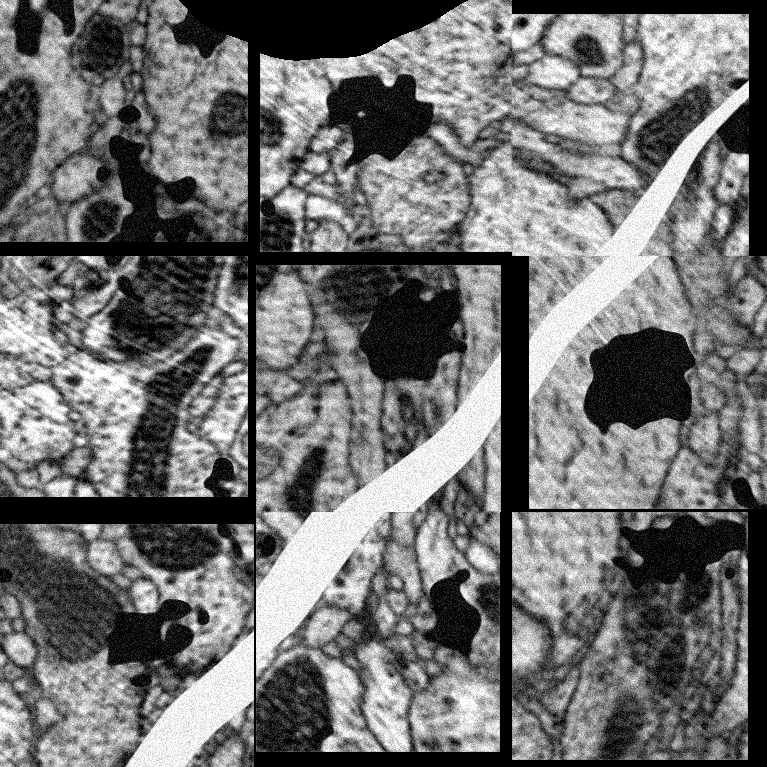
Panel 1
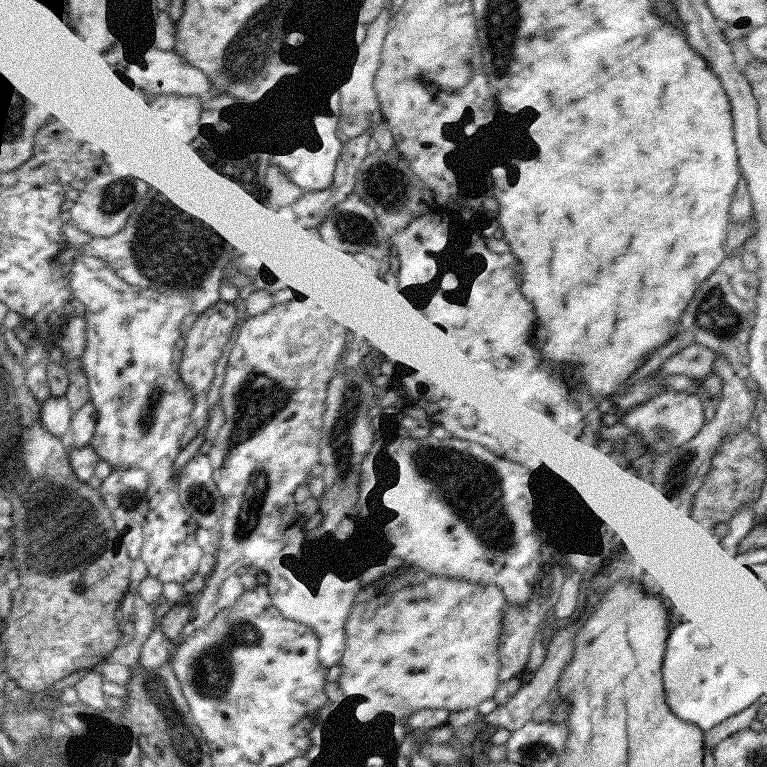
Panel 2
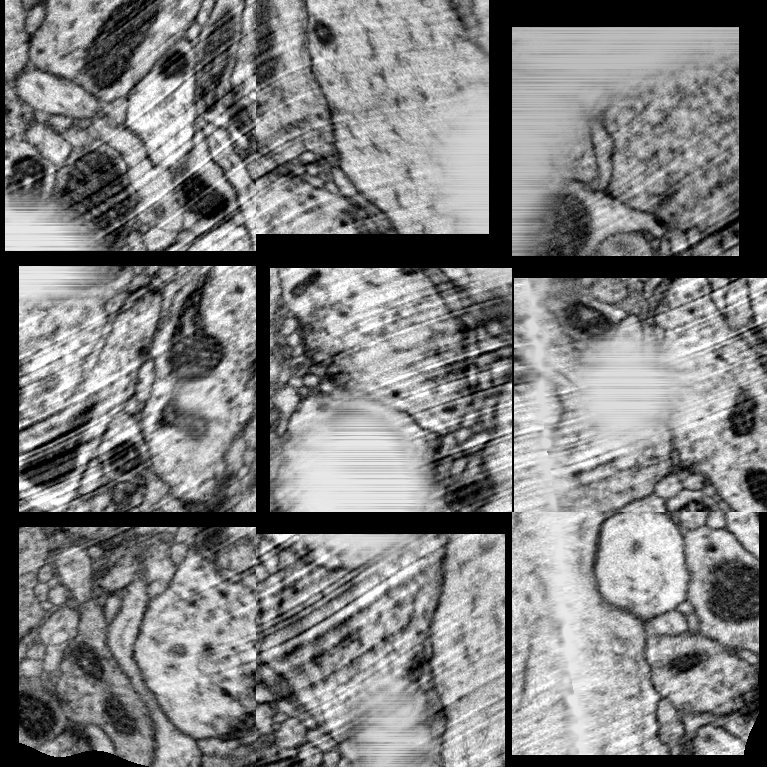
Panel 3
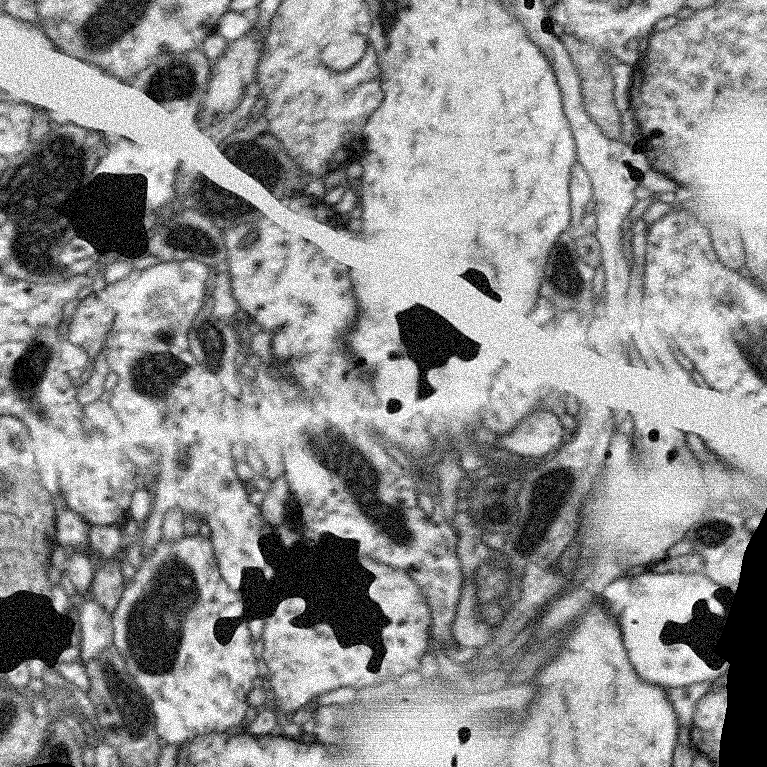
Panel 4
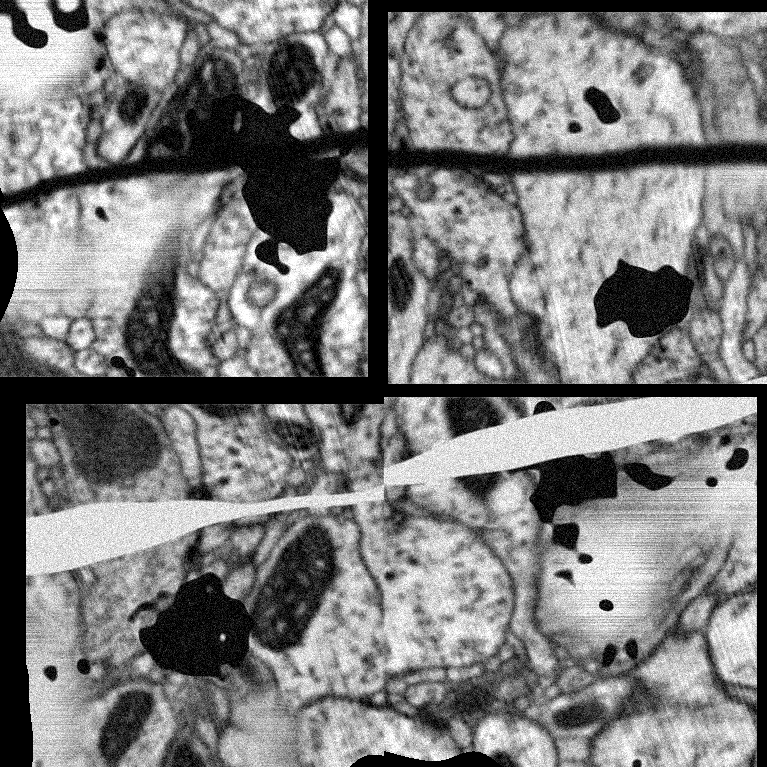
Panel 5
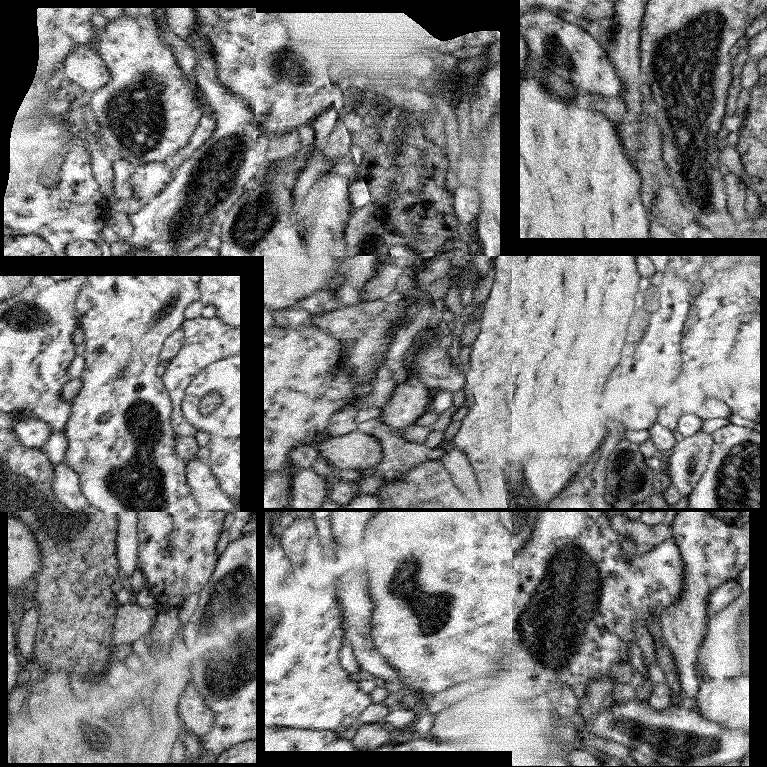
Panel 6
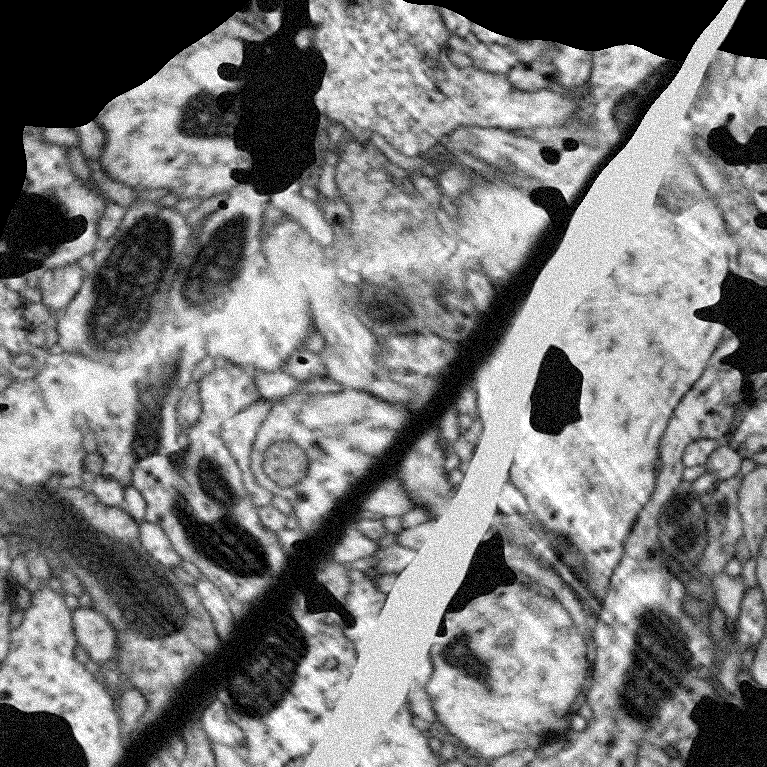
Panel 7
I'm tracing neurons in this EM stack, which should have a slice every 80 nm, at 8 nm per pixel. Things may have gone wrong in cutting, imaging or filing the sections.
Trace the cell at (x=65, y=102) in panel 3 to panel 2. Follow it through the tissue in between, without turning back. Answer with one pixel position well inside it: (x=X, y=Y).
(x=161, y=72)

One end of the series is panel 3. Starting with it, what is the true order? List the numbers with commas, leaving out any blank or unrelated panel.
3, 2, 4, 5, 1, 7, 6

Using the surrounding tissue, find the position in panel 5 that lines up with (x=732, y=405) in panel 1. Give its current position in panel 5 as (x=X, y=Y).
(x=738, y=268)

